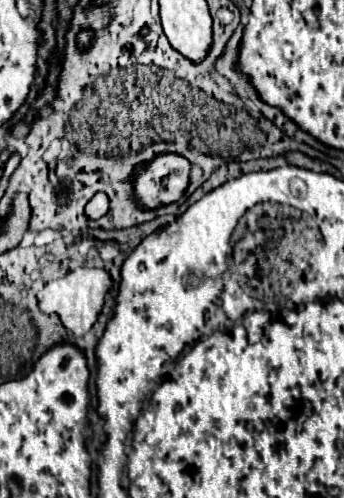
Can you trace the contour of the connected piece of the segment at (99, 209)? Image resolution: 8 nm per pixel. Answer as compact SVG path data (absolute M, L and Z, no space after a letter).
M98 192L98 194L94 196L94 200L90 200L90 202L86 204L86 216L88 216L90 220L102 218L104 214L108 214L108 210L110 210L110 198L108 198L104 192Z

